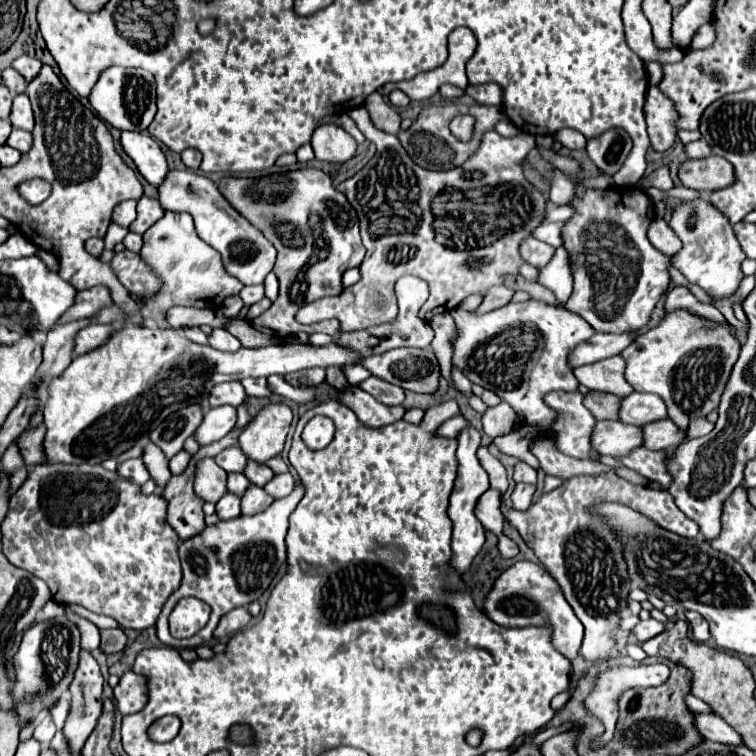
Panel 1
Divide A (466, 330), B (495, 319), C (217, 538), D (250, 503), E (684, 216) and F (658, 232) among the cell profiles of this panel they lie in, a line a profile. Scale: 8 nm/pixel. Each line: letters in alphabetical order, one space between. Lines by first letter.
A B
C
D
E
F

